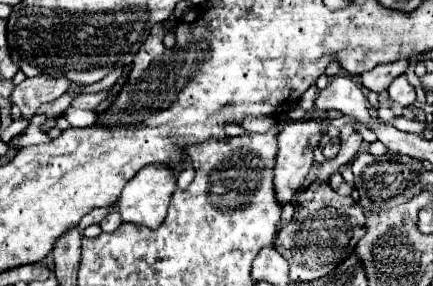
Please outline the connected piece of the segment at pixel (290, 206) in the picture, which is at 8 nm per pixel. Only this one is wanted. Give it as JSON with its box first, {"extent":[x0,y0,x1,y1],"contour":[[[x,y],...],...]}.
{"extent":[272,203,295,247],"contour":[[[287,203],[283,205],[281,212],[281,222],[279,227],[276,228],[275,238],[272,243],[273,247],[275,247],[275,241],[278,236],[278,232],[280,232],[280,230],[282,230],[282,228],[292,220],[294,210],[295,210],[295,205],[293,203]]]}

